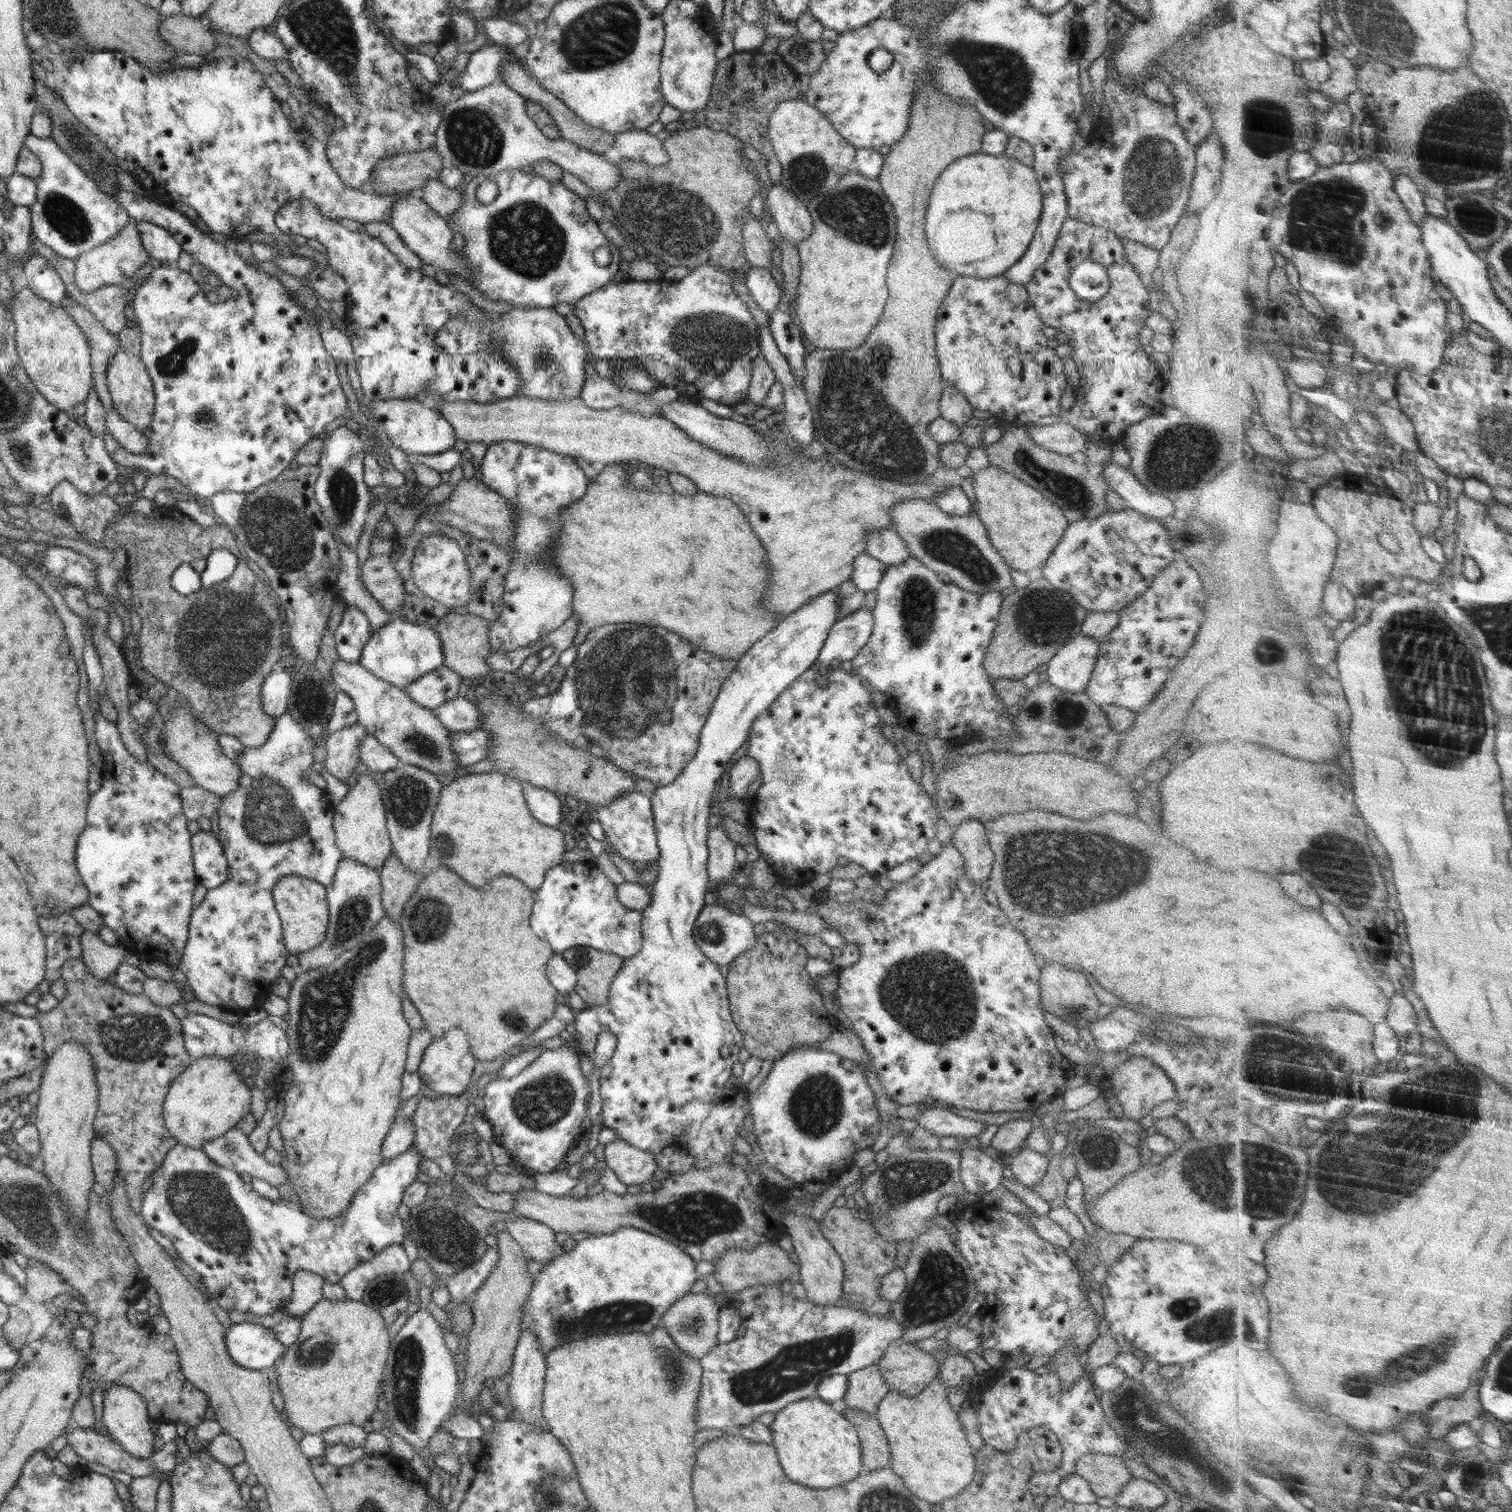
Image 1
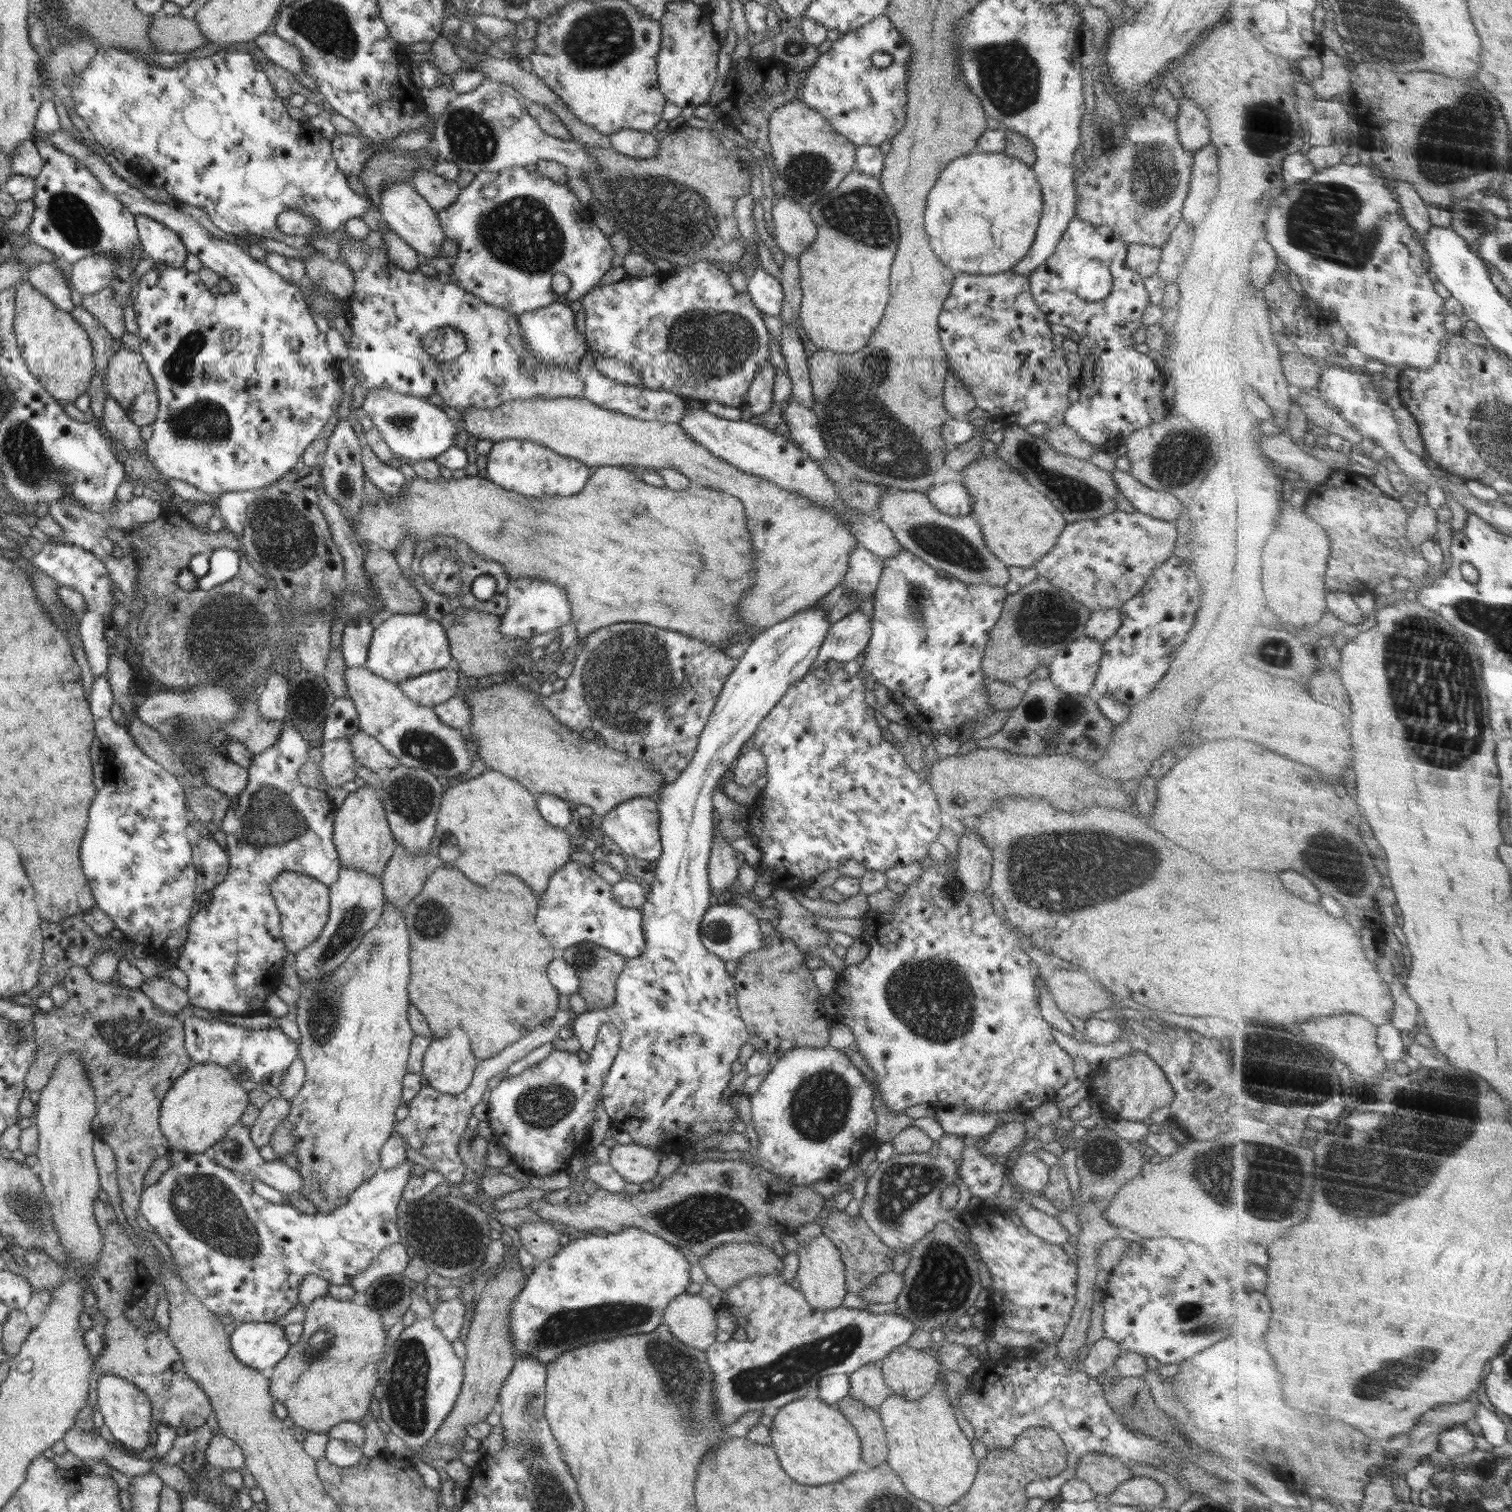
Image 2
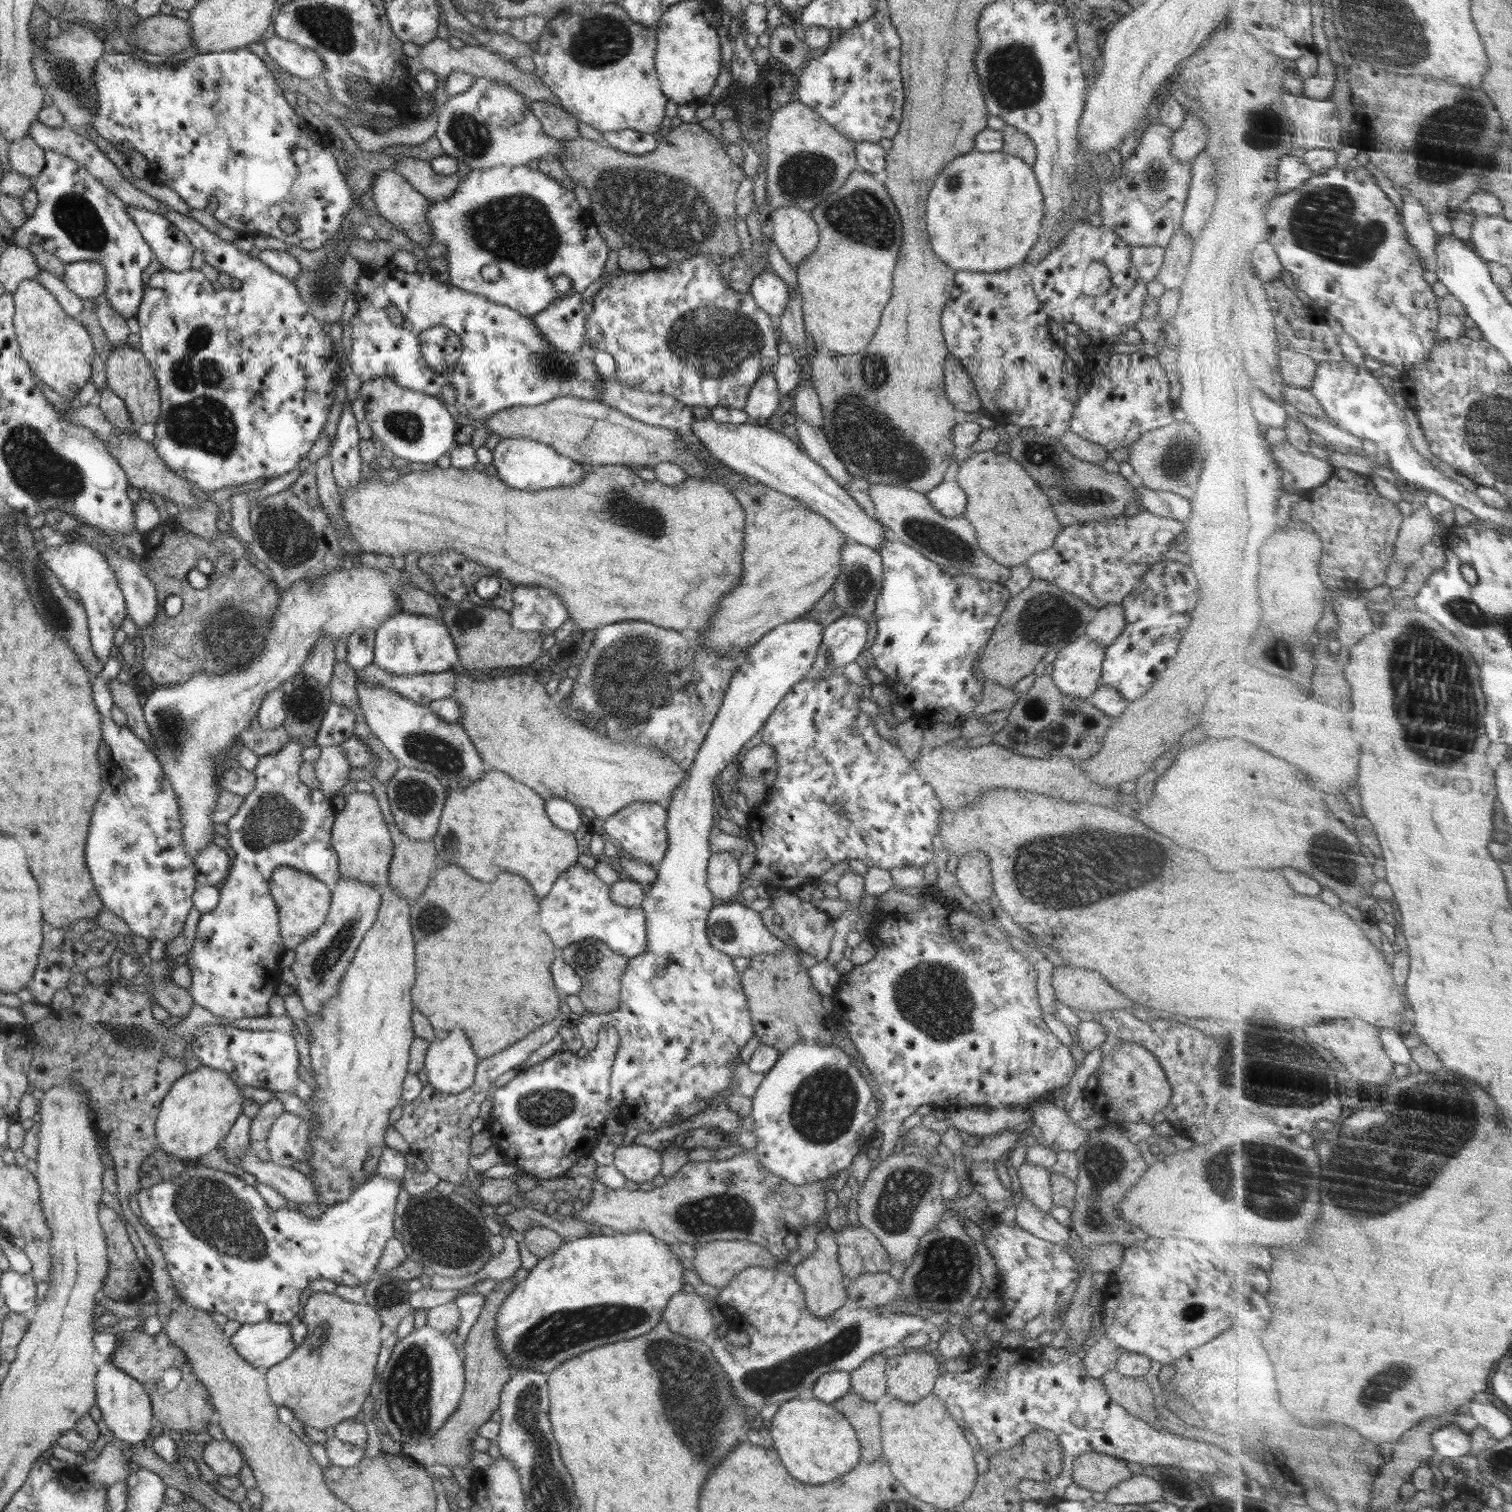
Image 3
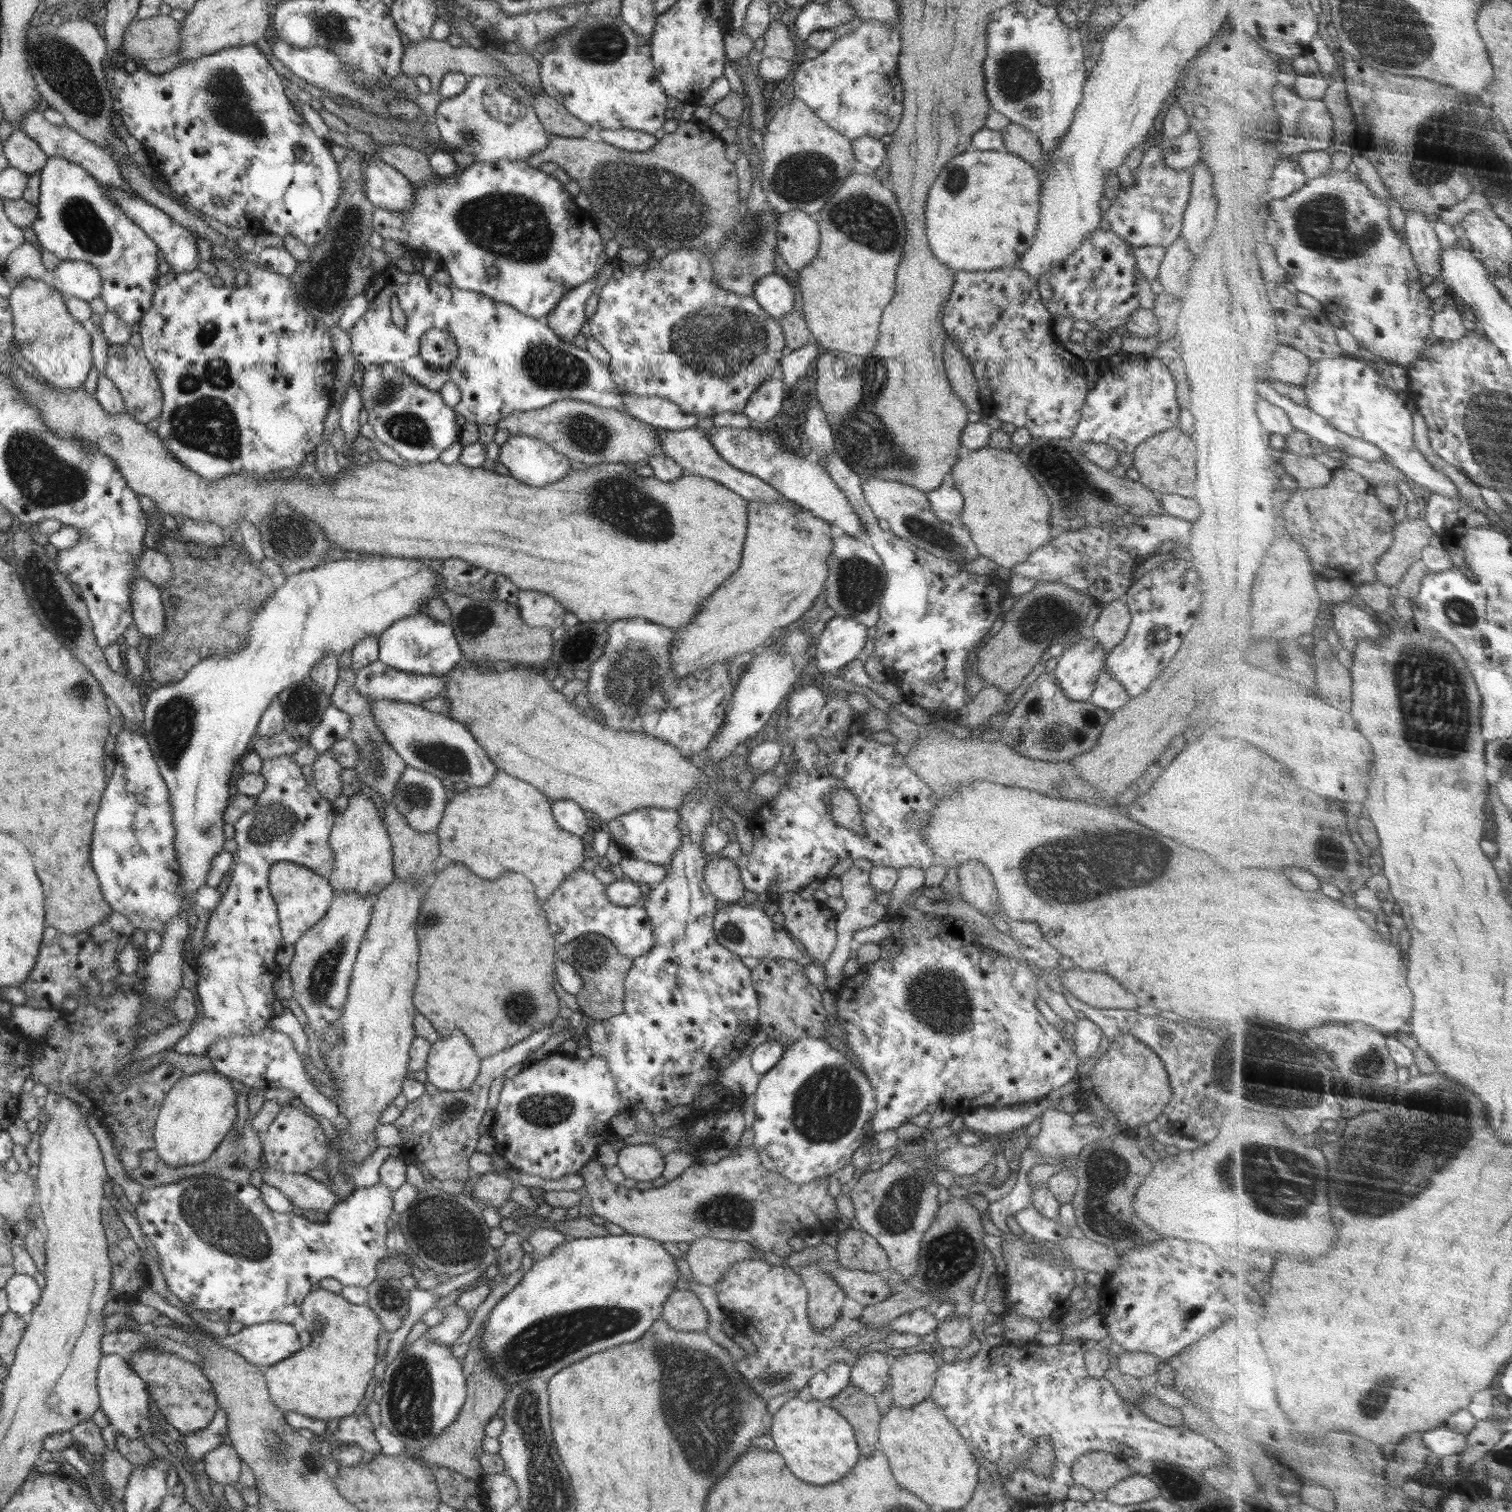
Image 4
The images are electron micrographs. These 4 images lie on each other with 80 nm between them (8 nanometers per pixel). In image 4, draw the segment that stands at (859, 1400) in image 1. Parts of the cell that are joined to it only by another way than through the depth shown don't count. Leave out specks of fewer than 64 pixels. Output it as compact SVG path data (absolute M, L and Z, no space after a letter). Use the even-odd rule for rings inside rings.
M879 1351L865 1352L850 1366L850 1383L866 1394L878 1396L889 1384L890 1361L890 1358Z

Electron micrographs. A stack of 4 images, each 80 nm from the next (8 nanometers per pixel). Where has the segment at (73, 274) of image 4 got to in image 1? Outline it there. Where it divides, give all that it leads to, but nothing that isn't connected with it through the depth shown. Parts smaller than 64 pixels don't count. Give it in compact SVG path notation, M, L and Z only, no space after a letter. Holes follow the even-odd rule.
M132 221L126 224L126 228L114 240L108 240L75 258L76 284L80 287L81 295L95 292L100 287L120 285L146 265L148 258L149 254L142 244L135 222Z

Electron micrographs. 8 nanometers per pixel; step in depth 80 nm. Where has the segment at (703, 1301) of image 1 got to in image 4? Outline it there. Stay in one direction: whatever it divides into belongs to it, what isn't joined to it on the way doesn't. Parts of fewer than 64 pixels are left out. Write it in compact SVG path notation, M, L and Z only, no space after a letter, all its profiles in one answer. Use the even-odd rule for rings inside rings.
M690 1289L672 1291L664 1303L661 1317L682 1332L701 1332L709 1326L704 1304Z

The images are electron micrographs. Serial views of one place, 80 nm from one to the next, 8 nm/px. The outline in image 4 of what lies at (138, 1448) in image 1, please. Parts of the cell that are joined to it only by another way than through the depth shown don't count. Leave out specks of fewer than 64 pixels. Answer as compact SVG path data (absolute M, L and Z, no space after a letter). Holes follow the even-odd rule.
M114 1353L101 1356L97 1370L97 1391L100 1396L100 1410L119 1434L126 1438L142 1439L150 1433L150 1395L145 1382L133 1371L127 1359Z

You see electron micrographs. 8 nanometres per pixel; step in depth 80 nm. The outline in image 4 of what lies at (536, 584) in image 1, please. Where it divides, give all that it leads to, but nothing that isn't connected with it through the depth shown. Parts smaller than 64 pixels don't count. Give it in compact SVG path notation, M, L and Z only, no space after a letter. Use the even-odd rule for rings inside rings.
M510 435L510 438L500 446L498 461L510 472L510 476L528 486L546 486L564 478L575 464L563 454L556 452L542 440L525 435ZM521 590L517 607L523 621L529 626L545 626L553 631L562 626L567 610L552 596L543 592Z

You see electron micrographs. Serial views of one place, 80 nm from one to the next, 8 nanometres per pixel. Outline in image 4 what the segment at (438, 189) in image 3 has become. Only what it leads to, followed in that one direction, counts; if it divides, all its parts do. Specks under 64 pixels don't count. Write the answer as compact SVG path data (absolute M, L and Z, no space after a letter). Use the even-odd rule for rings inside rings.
M404 144L379 145L375 155L390 167L396 168L413 186L438 179L430 168L426 154L416 148Z

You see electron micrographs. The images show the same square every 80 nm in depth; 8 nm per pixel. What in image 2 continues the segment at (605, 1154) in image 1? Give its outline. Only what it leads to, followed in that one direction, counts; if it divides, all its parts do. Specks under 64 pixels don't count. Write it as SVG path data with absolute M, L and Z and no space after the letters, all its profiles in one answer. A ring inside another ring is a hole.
M618 1144L610 1148L610 1165L626 1183L641 1185L652 1181L661 1164L656 1151L634 1144Z

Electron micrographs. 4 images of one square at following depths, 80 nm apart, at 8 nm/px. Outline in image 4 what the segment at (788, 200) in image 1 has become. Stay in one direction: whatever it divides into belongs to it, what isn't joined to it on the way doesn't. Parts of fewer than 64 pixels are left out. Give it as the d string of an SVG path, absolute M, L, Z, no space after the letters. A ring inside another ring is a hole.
M802 210L779 212L777 252L781 266L798 272L819 249L819 227Z

